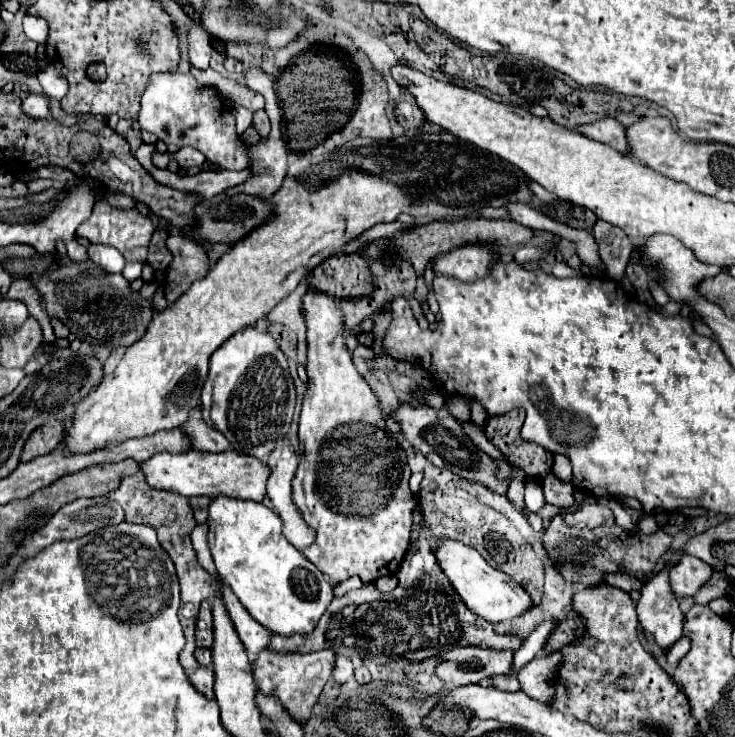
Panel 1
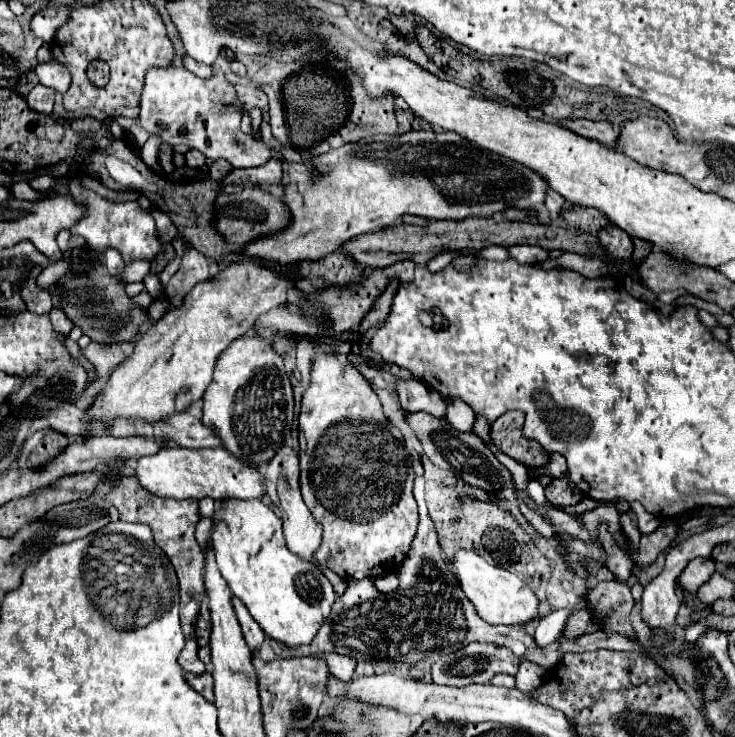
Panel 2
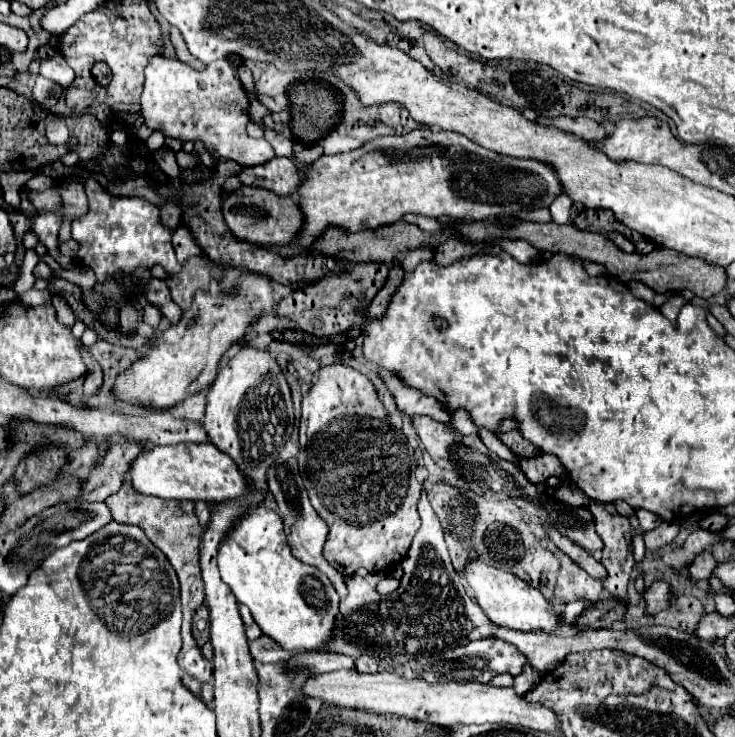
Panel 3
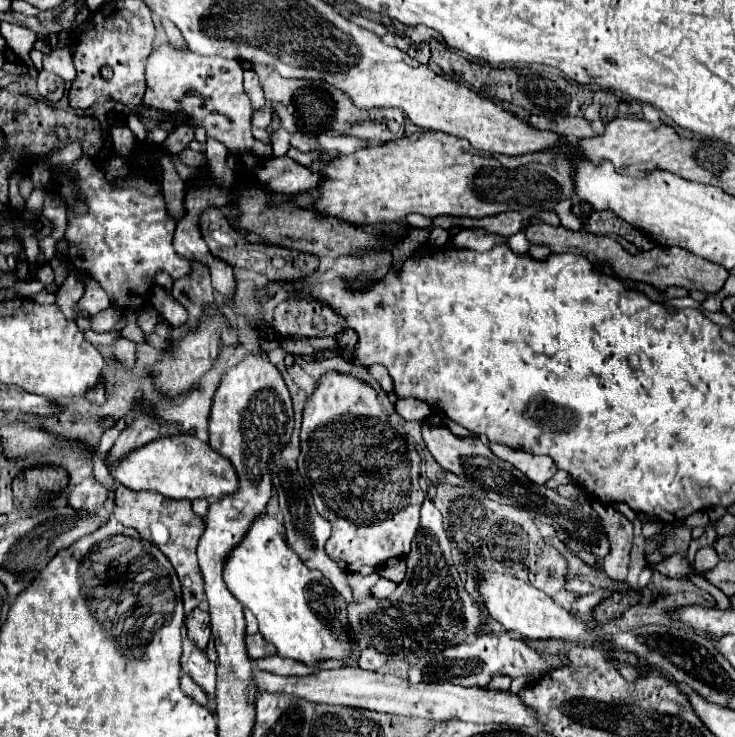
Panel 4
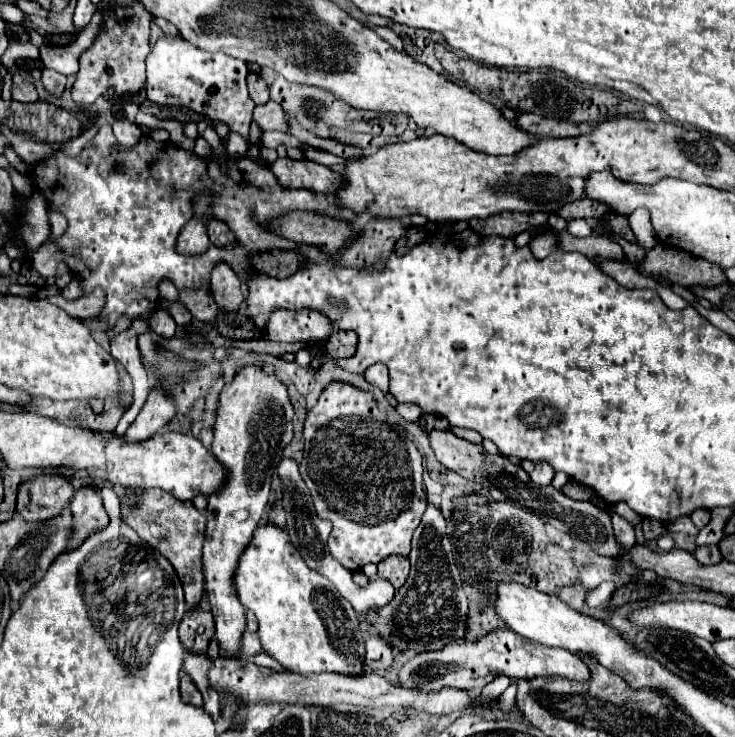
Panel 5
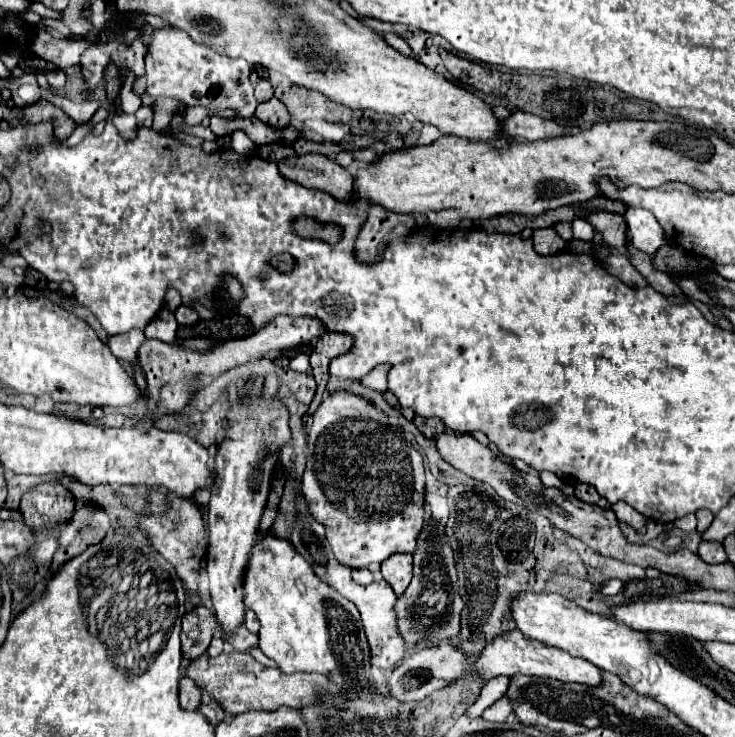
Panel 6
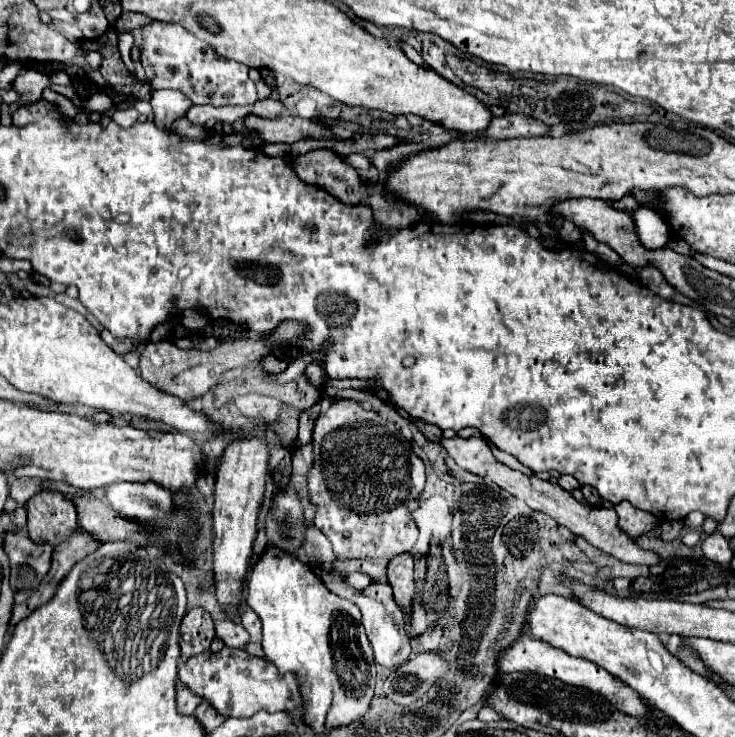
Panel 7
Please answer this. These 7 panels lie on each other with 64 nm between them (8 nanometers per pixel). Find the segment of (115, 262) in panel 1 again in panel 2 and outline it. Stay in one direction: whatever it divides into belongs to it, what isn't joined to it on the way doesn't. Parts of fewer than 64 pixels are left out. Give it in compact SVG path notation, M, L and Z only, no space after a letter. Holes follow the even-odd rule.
M106 248L106 250L102 252L102 264L106 266L106 270L108 270L112 276L120 276L122 270L124 270L124 260L122 260L120 252L114 250L114 248Z

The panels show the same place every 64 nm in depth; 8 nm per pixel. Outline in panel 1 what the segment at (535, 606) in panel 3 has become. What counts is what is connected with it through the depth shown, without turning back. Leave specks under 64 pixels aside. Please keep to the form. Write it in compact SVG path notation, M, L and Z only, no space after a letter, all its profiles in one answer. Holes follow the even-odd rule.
M440 538L438 546L434 548L434 556L438 560L440 570L444 576L450 580L452 588L456 594L462 598L462 602L468 606L470 612L482 616L488 622L504 622L512 620L516 616L522 616L526 610L530 610L532 600L528 592L516 584L510 576L504 572L492 568L476 548L460 542L460 540L450 540L450 538Z

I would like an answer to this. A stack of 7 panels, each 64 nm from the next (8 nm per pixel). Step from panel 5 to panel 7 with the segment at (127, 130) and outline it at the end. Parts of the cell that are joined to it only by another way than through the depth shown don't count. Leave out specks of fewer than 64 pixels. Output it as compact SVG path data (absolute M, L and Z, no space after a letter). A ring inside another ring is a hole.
M132 108L132 110L116 110L114 112L114 116L112 116L112 120L118 124L118 126L122 126L122 128L130 128L130 126L134 126L134 122L138 120L138 112Z

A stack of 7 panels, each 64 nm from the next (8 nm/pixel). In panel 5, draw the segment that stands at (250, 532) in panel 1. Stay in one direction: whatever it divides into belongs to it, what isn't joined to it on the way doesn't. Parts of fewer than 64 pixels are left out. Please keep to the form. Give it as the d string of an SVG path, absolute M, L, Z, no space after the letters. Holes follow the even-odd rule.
M266 522L256 528L248 548L244 548L238 558L232 580L242 606L252 610L258 618L258 636L264 652L274 656L282 666L294 672L356 674L364 670L364 634L360 622L356 620L352 604L348 604L348 600L344 600L340 592L336 592L330 580L304 564L304 558L300 556L300 552L296 552L296 548L292 548L288 534L280 526Z

